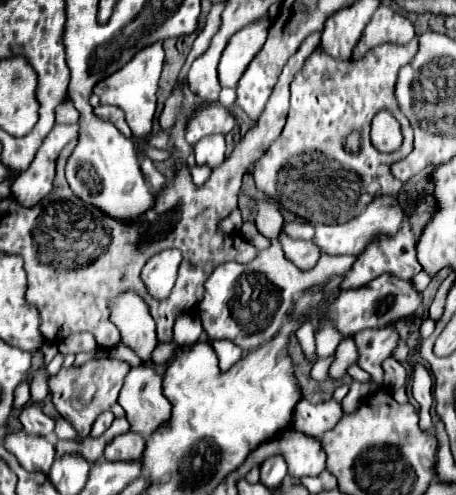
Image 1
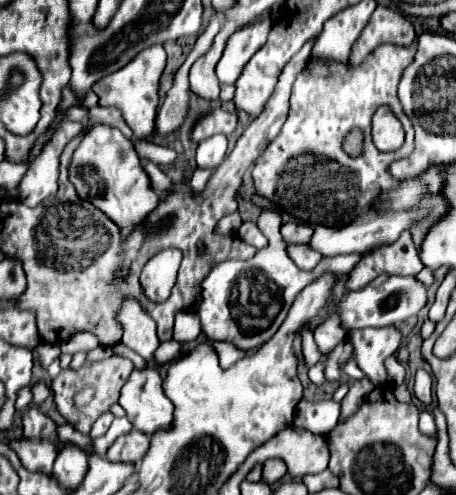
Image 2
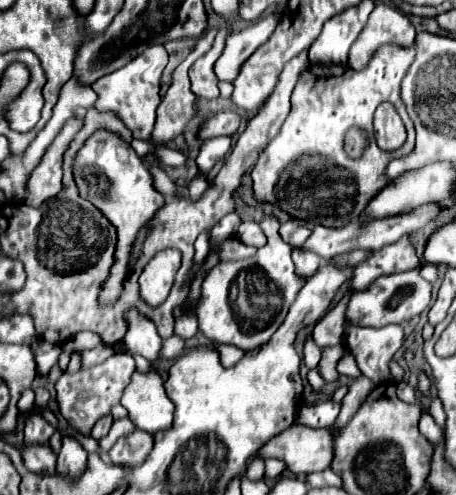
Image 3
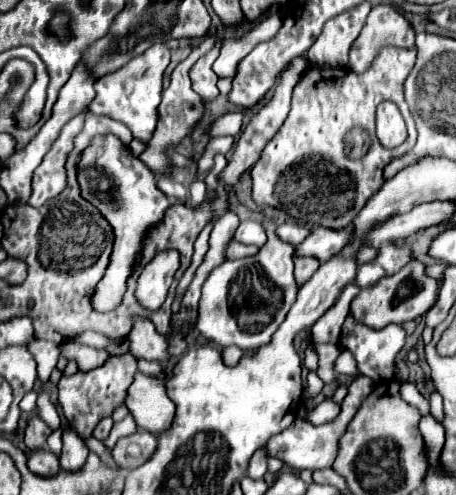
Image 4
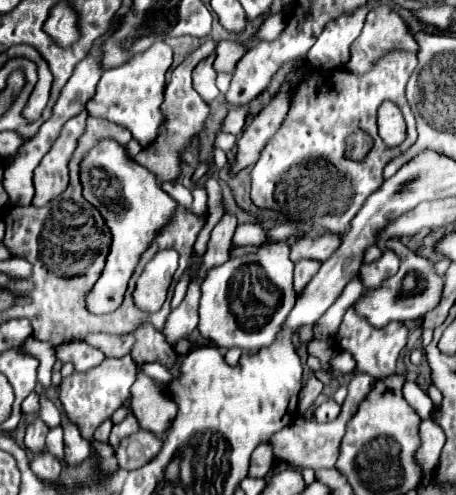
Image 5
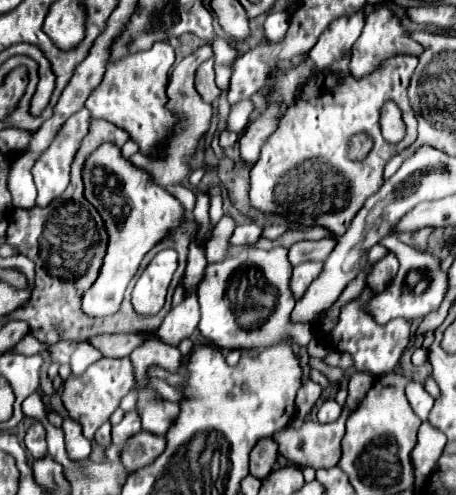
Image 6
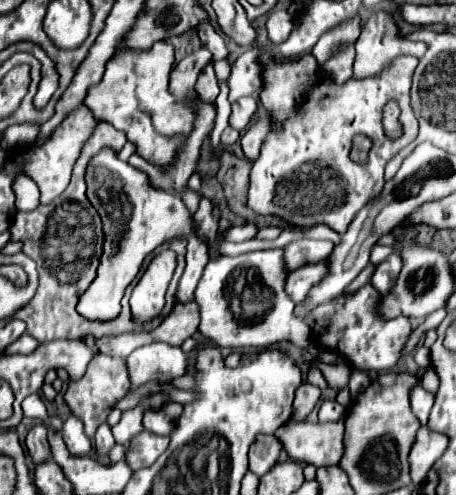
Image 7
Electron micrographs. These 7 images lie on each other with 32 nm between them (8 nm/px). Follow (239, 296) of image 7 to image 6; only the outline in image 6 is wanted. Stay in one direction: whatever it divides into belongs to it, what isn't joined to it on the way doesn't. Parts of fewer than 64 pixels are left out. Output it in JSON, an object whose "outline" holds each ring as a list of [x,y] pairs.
{"outline":[[[288,248],[272,250],[248,250],[224,262],[210,264],[198,284],[200,300],[200,334],[214,342],[218,348],[240,348],[258,352],[260,348],[276,344],[280,336],[292,338],[300,346],[308,346],[314,338],[310,324],[288,324],[294,308],[294,296],[290,290],[292,264],[288,260]]]}

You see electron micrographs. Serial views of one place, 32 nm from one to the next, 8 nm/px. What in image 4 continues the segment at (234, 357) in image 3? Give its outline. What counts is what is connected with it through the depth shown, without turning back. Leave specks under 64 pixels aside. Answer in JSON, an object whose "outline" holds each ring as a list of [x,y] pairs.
{"outline":[[[228,346],[222,350],[222,360],[226,366],[236,366],[240,358],[242,358],[242,350],[236,346]]]}

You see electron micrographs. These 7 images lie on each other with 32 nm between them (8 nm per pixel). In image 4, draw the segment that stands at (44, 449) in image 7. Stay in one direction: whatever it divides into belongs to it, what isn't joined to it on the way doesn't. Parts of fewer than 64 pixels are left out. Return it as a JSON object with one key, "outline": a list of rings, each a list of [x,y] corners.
{"outline":[[[34,416],[28,426],[26,426],[26,436],[24,436],[24,444],[26,448],[42,448],[46,444],[46,438],[52,434],[52,428],[40,418]]]}

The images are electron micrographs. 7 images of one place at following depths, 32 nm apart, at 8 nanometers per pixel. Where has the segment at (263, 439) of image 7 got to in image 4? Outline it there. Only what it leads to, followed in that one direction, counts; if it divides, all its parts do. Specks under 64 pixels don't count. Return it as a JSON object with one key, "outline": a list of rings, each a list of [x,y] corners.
{"outline":[[[260,448],[258,452],[254,452],[254,456],[252,456],[252,460],[250,460],[250,466],[248,466],[248,472],[246,472],[246,476],[250,476],[250,478],[264,478],[264,474],[266,474],[266,452]]]}

